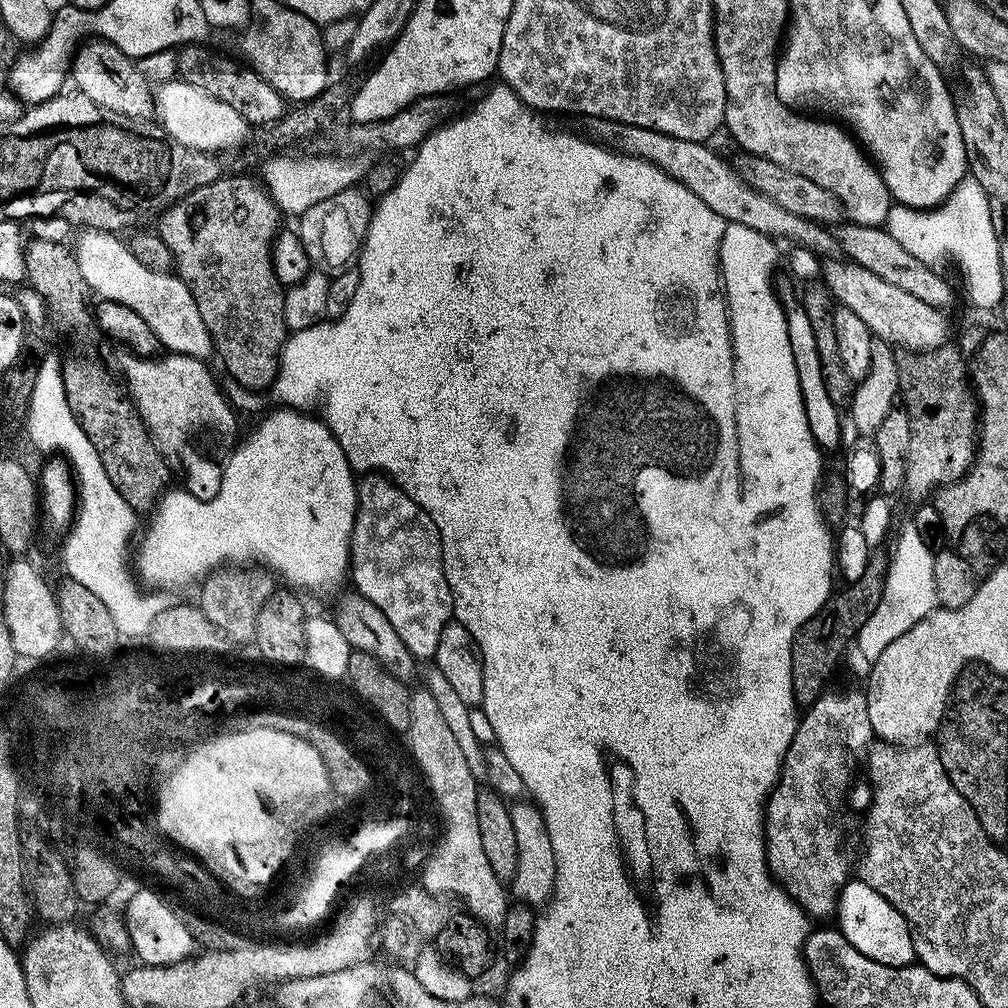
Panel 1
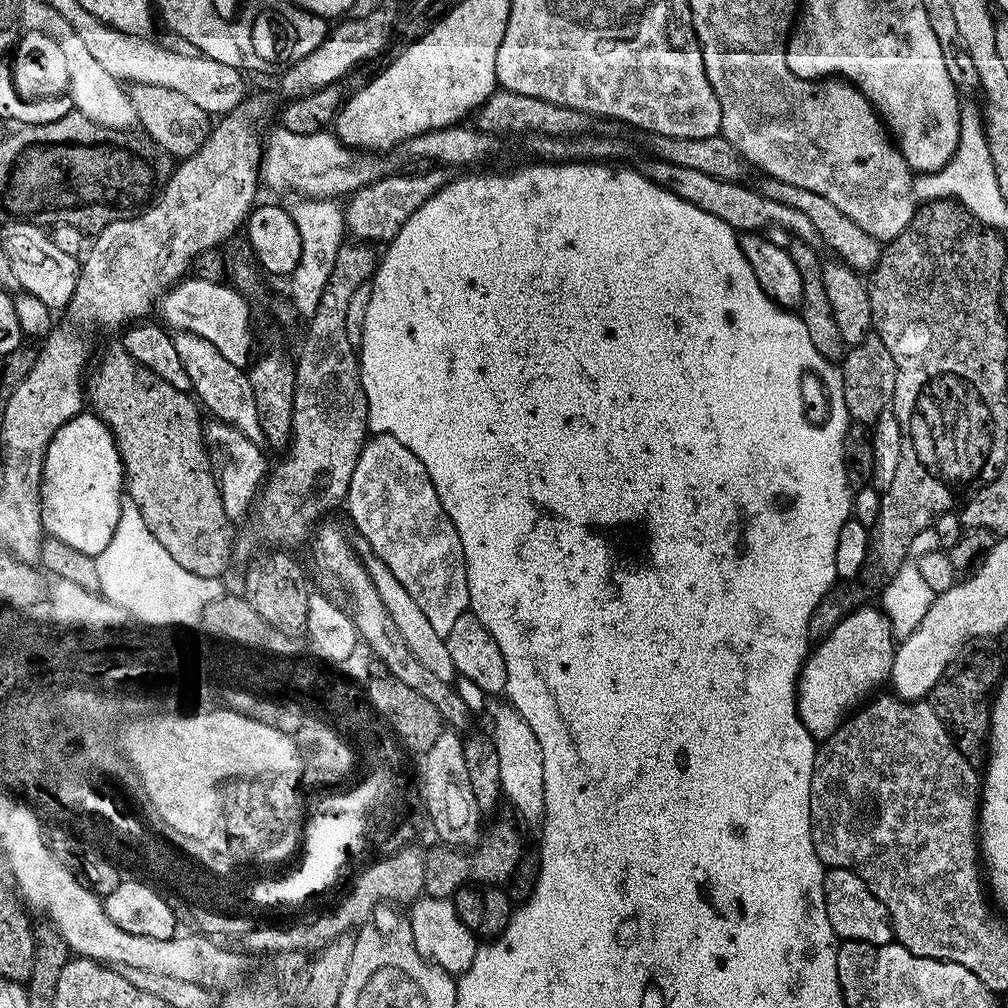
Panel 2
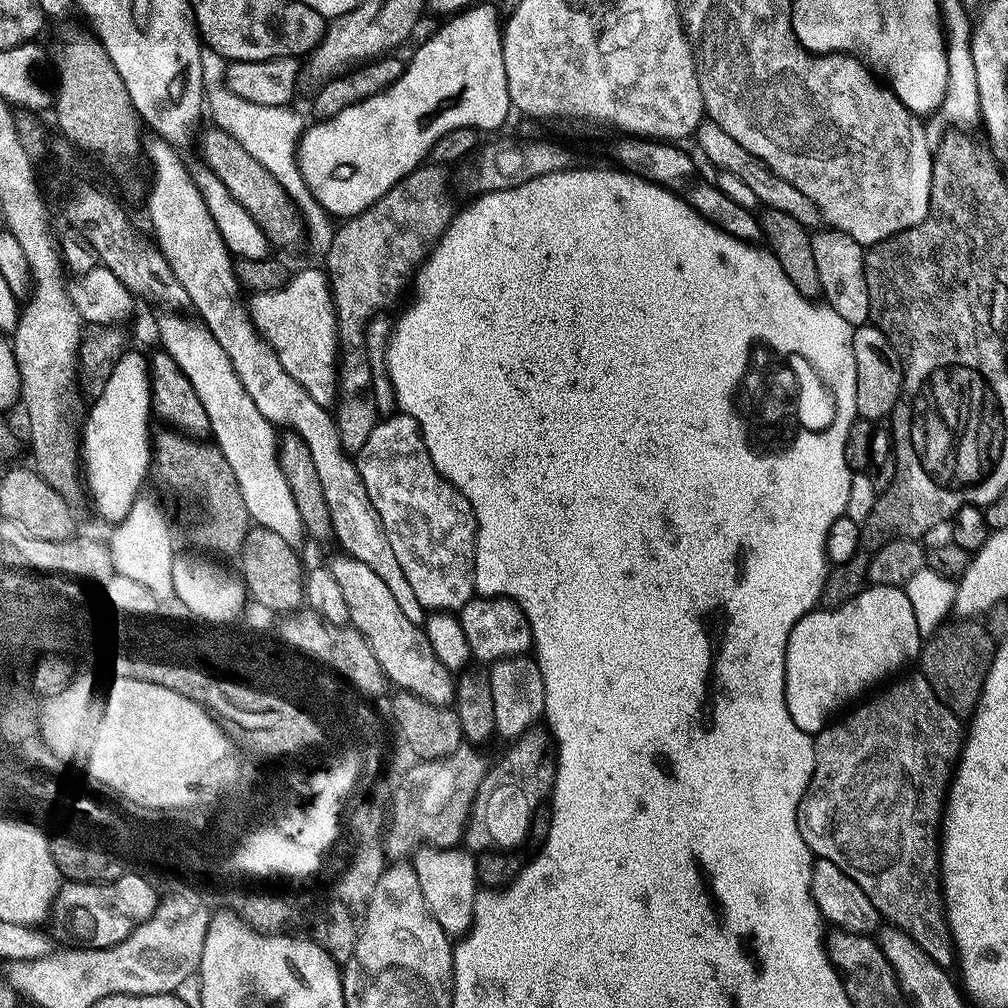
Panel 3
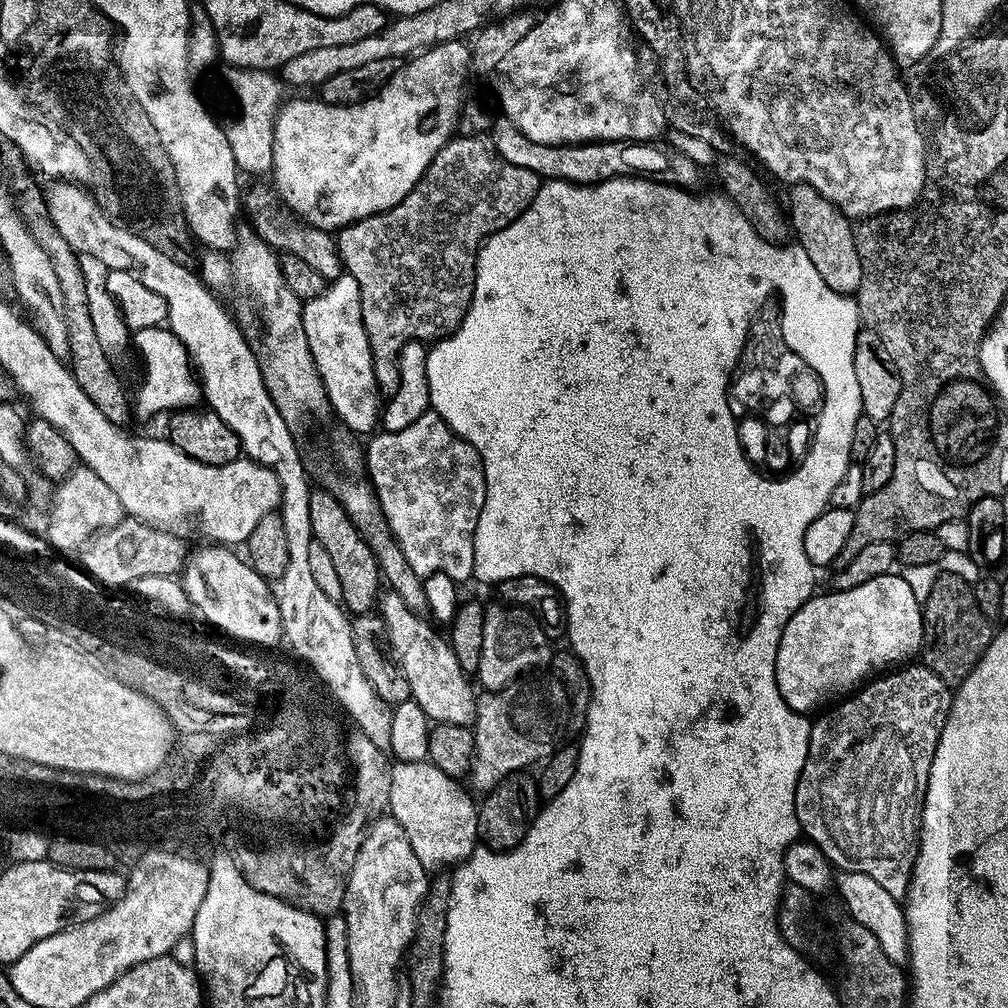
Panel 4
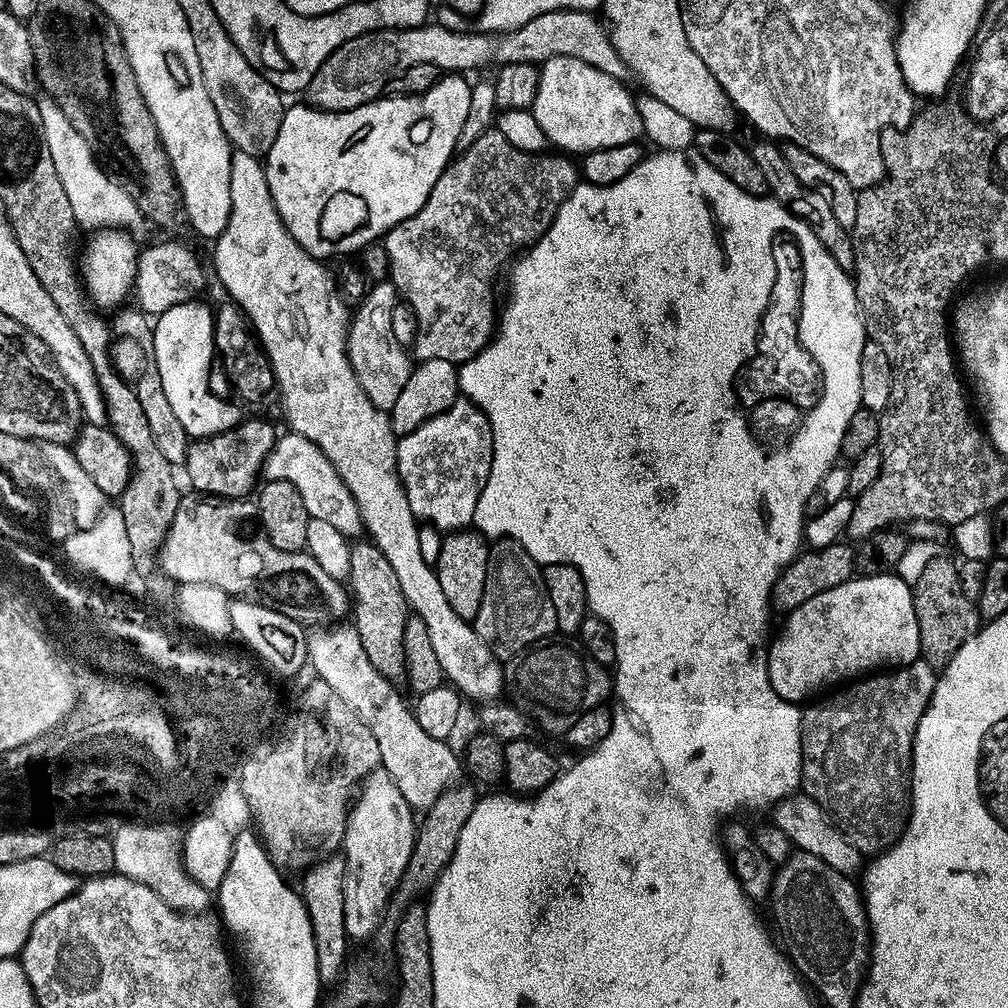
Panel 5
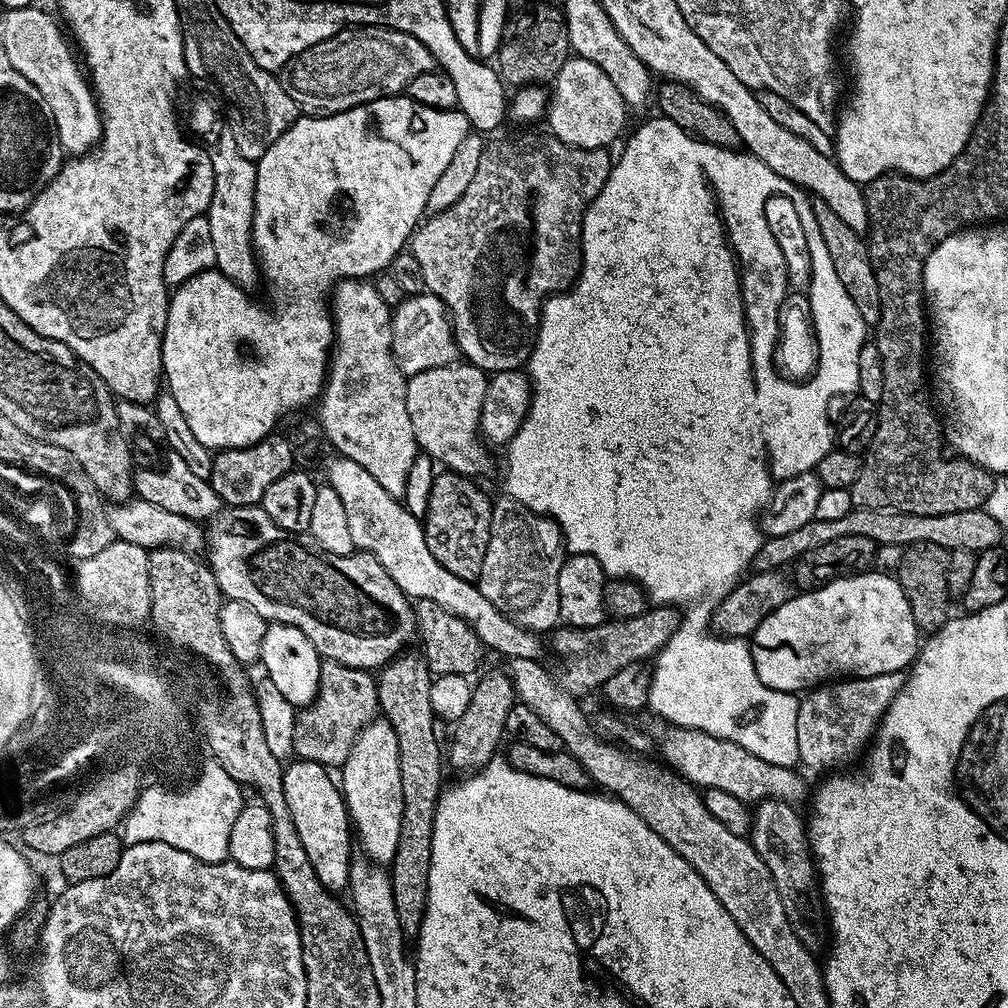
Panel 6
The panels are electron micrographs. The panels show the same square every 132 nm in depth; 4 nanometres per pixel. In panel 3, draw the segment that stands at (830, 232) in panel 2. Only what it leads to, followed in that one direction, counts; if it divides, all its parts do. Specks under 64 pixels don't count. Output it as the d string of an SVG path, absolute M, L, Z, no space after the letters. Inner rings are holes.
M709 120L701 121L694 133L695 140L701 152L714 165L715 169L736 174L755 193L759 203L765 209L782 210L782 214L790 214L790 218L802 222L802 226L806 226L809 230L816 230L816 227L822 224L820 208L814 202L810 202L810 198L806 198L806 194L802 194L802 190L798 190L798 186L786 182L786 178L778 178L778 174L774 174L774 170L767 168L756 155L750 154L744 146L740 146L717 123Z

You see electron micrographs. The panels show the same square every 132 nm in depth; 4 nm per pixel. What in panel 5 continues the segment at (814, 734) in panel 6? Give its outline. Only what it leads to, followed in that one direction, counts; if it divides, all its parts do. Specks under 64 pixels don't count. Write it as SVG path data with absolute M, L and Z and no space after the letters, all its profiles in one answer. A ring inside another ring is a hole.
M921 658L883 674L857 679L803 709L800 788L865 853L883 852L904 833L910 811L914 734L937 675L937 669Z

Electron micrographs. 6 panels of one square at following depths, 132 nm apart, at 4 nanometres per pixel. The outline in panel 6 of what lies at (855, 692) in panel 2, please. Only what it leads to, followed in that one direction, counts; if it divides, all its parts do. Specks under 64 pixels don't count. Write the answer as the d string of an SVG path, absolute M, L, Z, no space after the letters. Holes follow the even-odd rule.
M869 570L856 576L843 576L820 588L801 591L798 602L790 599L790 606L796 606L796 610L784 604L784 610L774 610L774 614L762 618L750 637L758 678L762 678L773 692L800 694L841 678L904 672L918 655L918 629L914 614L910 614L910 602L906 602L906 594L895 575Z

